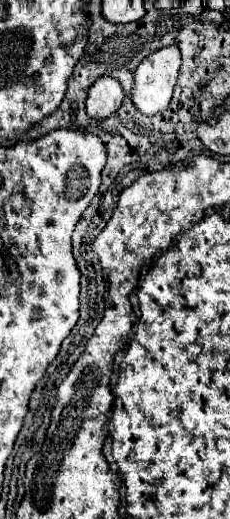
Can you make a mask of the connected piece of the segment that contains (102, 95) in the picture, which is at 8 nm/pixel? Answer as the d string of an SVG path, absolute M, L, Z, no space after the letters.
M100 77L94 83L94 87L90 87L90 91L88 91L86 113L90 117L104 119L118 111L118 107L122 105L122 99L124 99L124 91L122 91L120 83L112 77Z

